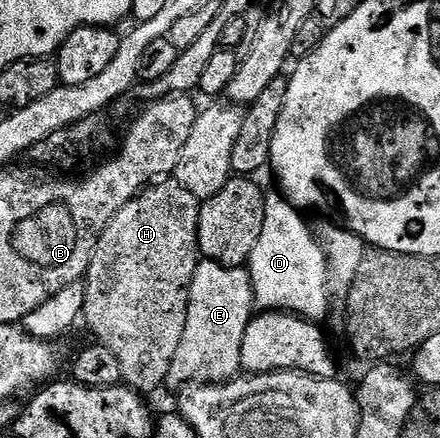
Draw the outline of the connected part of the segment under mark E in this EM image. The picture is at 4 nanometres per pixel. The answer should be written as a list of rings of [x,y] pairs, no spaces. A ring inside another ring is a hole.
[[[203,259],[192,278],[184,338],[180,338],[176,358],[168,366],[165,387],[182,390],[187,386],[224,384],[235,379],[242,372],[240,346],[244,346],[244,330],[248,330],[255,312],[249,271],[245,267],[229,268]]]

